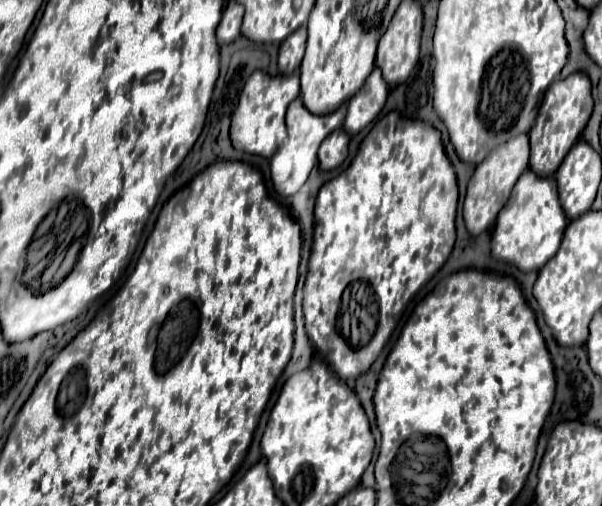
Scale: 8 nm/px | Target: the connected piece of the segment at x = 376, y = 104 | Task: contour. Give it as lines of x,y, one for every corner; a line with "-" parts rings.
376,66
368,76
364,88
348,102
348,114
344,120
344,130
348,134
358,134
366,124
370,124
386,104
388,84
382,78
380,68

